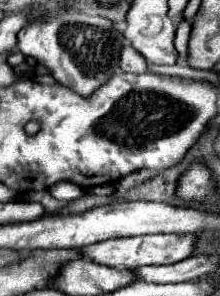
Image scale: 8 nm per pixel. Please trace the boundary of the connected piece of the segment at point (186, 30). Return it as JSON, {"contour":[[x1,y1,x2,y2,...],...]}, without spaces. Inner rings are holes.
{"contour":[[188,19,178,21,178,29,176,29,176,49,178,49,178,53,180,53,180,63,186,61,188,35,190,35,190,23,188,23]]}

